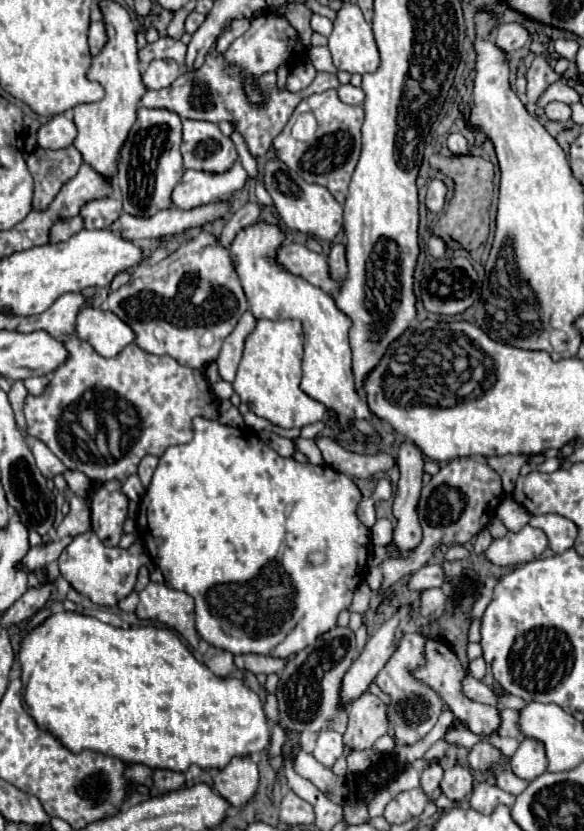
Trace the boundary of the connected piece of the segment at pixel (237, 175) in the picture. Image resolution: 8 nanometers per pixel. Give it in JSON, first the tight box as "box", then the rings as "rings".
{"box":[172,161,248,209],"rings":[[[236,161],[224,173],[188,169],[180,179],[180,183],[176,185],[172,201],[180,209],[194,209],[200,205],[208,205],[240,191],[246,185],[246,179],[248,173],[240,165],[240,161]]]}

